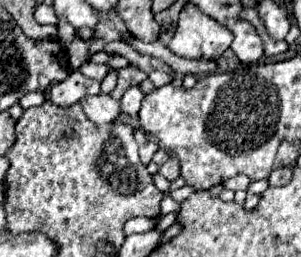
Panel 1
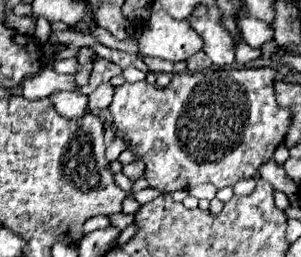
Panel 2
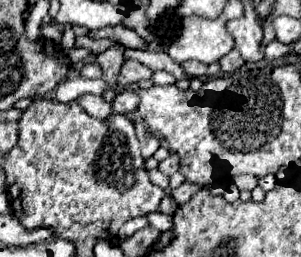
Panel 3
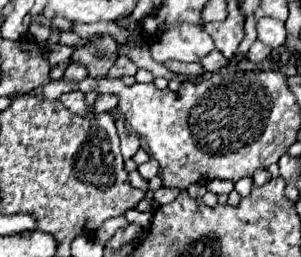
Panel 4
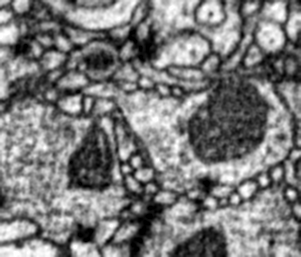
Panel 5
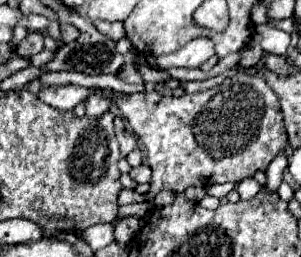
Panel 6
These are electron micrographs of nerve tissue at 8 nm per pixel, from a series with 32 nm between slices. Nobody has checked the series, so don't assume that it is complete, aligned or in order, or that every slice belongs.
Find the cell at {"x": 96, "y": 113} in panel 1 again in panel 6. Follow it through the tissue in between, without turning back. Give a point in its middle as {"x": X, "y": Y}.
{"x": 64, "y": 98}

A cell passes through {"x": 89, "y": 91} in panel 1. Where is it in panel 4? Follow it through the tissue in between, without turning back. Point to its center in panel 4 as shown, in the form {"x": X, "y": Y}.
{"x": 233, "y": 124}

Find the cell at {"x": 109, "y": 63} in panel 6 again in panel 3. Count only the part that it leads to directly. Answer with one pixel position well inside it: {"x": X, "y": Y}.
{"x": 112, "y": 61}

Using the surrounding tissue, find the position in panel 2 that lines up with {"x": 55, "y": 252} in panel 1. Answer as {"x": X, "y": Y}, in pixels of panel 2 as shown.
{"x": 17, "y": 248}

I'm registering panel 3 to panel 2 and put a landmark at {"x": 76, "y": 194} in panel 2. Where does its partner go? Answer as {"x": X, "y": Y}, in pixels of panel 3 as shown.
{"x": 116, "y": 195}

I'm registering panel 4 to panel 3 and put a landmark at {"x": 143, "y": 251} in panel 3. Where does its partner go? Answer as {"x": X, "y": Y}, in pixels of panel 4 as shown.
{"x": 124, "y": 250}

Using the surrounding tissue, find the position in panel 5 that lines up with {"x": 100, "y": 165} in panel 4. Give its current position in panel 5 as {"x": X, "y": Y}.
{"x": 98, "y": 169}

